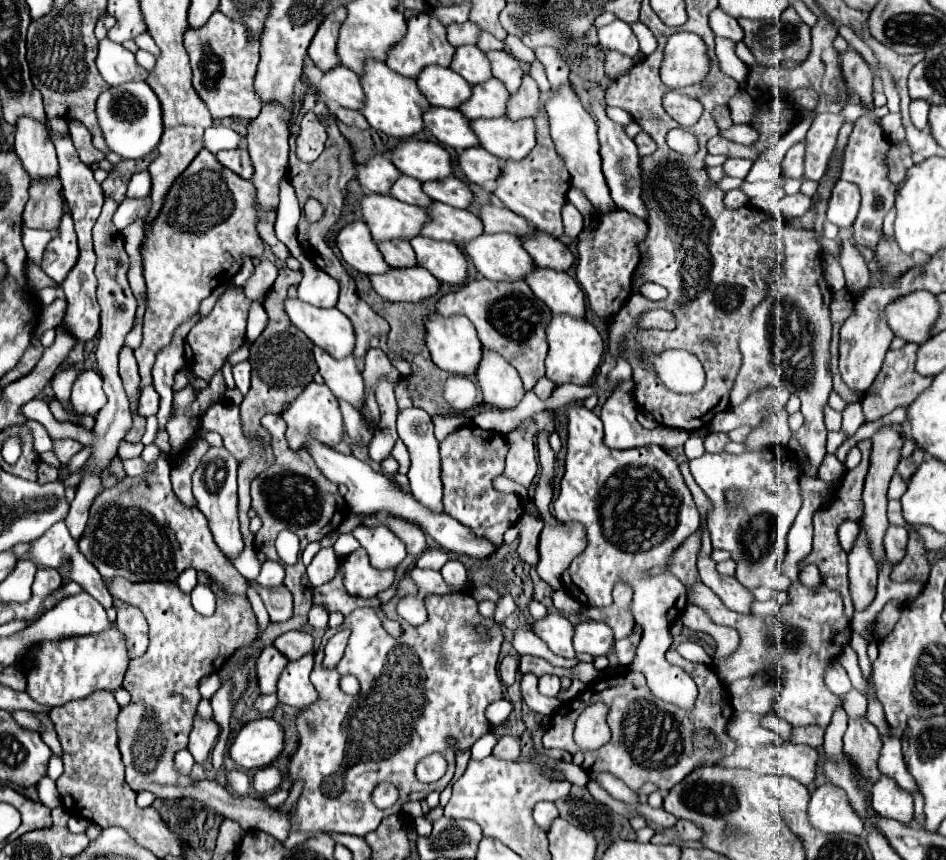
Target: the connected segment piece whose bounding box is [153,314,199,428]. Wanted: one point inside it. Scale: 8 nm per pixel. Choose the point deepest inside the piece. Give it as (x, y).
(170, 360)

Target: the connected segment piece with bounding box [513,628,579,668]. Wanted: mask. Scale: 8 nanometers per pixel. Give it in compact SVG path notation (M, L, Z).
M517 628L513 632L513 648L517 650L517 654L531 654L531 656L539 656L539 658L545 658L549 660L553 666L559 666L559 668L575 668L579 664L577 658L561 658L557 654L553 654L547 644L537 638L531 630L525 630L525 628Z

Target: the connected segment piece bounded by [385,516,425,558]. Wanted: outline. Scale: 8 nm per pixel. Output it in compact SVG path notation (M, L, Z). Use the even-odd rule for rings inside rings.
M385 516L385 524L389 526L389 530L391 530L397 538L401 538L401 540L405 542L407 554L411 554L411 556L417 558L417 556L425 550L425 534L423 534L423 530L417 528L415 524L405 522L405 520L397 518L397 516Z

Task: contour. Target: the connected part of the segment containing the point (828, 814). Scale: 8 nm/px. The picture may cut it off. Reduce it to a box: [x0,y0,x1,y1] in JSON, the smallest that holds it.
[809,784,863,834]

